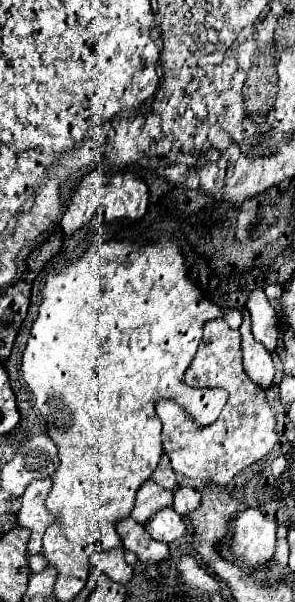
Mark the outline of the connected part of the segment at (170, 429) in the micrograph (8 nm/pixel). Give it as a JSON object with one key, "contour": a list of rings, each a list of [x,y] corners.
{"contour":[[[202,339],[192,365],[184,373],[184,383],[193,388],[225,389],[228,391],[228,403],[224,405],[220,417],[214,421],[214,425],[208,425],[200,431],[196,427],[192,427],[190,419],[184,415],[184,411],[176,403],[172,403],[172,401],[160,401],[158,403],[156,413],[162,421],[163,452],[170,457],[172,469],[176,473],[190,477],[190,479],[198,479],[198,481],[212,481],[216,485],[226,485],[238,471],[242,471],[248,465],[254,465],[256,461],[260,461],[264,455],[268,455],[272,451],[272,447],[278,441],[276,421],[274,421],[274,415],[270,411],[264,389],[260,385],[256,385],[252,379],[248,379],[248,375],[244,373],[240,339]]]}

